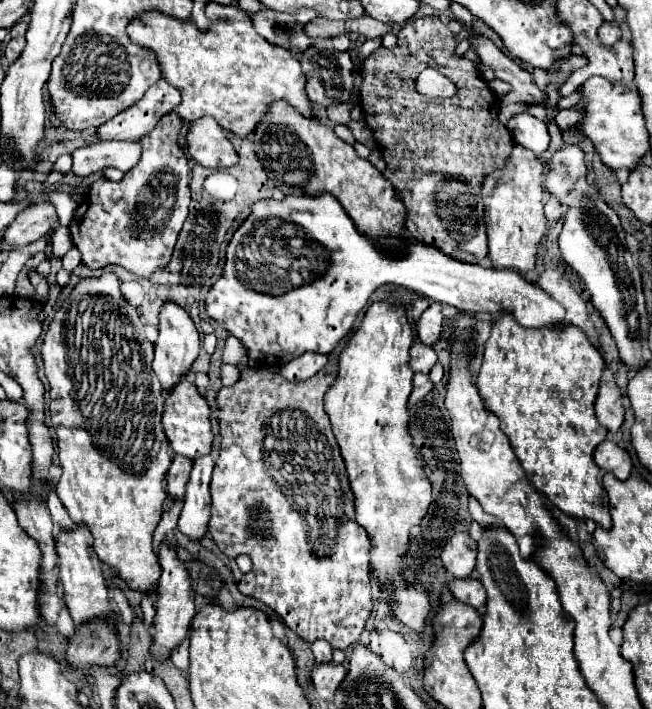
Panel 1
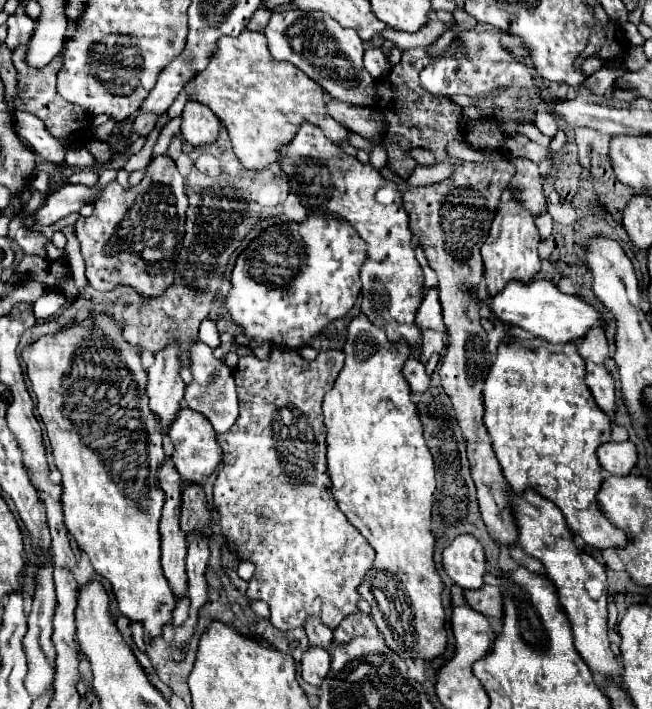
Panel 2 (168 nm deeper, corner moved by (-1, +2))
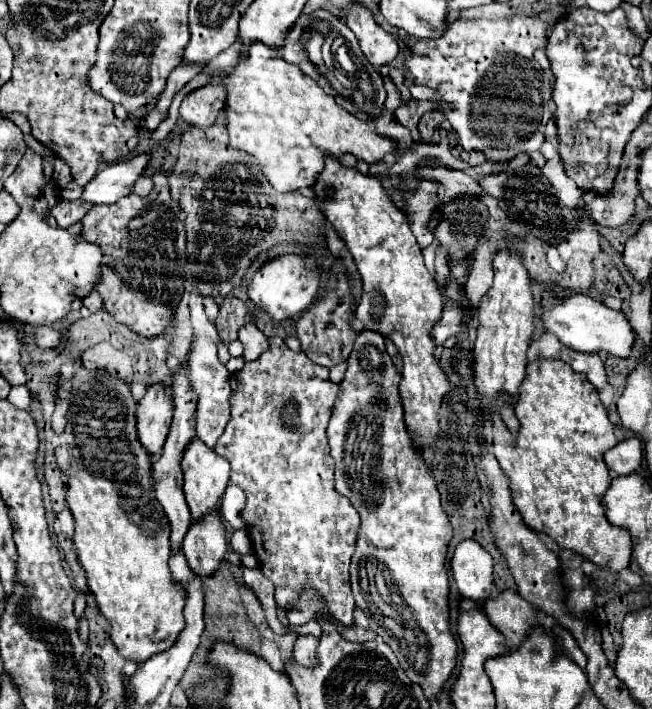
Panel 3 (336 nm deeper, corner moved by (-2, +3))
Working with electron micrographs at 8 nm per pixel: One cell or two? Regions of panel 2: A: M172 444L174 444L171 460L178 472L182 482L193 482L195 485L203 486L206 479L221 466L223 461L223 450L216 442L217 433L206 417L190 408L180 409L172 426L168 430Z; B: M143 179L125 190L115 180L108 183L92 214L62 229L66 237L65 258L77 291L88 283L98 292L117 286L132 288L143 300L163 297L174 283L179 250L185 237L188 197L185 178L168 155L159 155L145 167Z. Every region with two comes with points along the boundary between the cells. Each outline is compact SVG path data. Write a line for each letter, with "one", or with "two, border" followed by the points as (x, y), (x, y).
A: one
B: two, border (73, 226), (84, 262), (84, 276), (88, 282)

